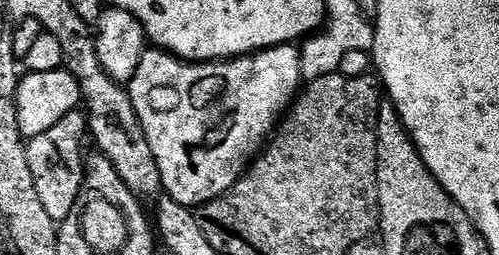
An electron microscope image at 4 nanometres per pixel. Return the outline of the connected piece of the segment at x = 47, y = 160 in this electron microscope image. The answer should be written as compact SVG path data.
M83 110L70 112L54 129L46 129L38 137L27 140L30 173L34 173L34 185L38 189L38 197L46 213L57 225L64 222L64 218L74 209L78 193L84 184L86 170L86 151L80 148L80 142L88 135L88 121Z

